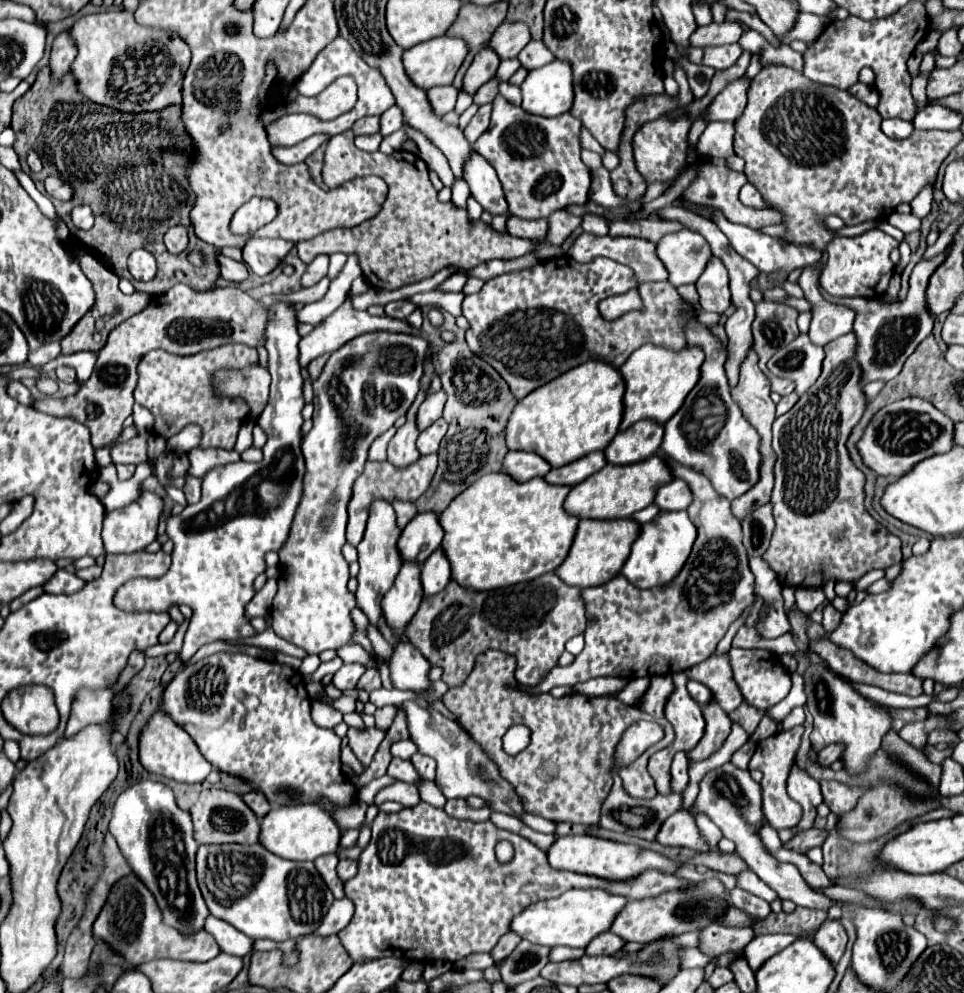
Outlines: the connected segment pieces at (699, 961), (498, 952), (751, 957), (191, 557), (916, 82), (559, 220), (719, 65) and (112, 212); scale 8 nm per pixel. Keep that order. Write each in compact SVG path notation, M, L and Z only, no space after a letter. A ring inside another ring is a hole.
M688 947L680 952L680 963L682 969L705 968L710 962L710 958L700 952L698 948Z
M512 932L504 934L504 936L500 938L500 942L496 944L496 948L490 952L492 958L494 958L496 962L500 962L502 958L506 958L506 956L518 946L518 942L520 942L520 936L516 936L516 934L512 934Z
M768 934L768 936L756 936L746 948L746 960L750 964L750 968L756 972L768 958L772 958L774 954L778 954L780 950L784 950L786 946L790 946L796 940L796 934Z
M276 302L270 306L266 326L266 350L270 354L270 400L258 418L268 434L264 458L260 462L244 462L216 466L202 476L202 498L198 504L186 506L180 518L171 514L166 520L166 534L174 542L172 566L156 580L128 580L118 588L114 604L128 612L168 612L178 626L184 622L178 606L186 604L194 610L188 636L178 654L180 662L214 640L248 638L257 632L248 620L266 616L276 594L276 578L268 578L264 588L256 594L254 580L264 572L264 554L280 550L286 542L292 518L302 496L304 458L300 452L302 426L302 376L298 362L298 322L294 318L294 304ZM174 606L174 608L172 608ZM246 606L246 618L244 618Z
M916 76L912 80L912 96L916 102L916 112L920 112L928 102L926 100L926 80L928 80L928 76Z
M560 210L560 212L552 214L548 218L548 222L550 222L550 228L548 228L546 240L554 246L560 246L570 236L570 232L582 224L582 218L570 214L568 210Z
M728 44L728 46L704 46L704 48L694 48L688 46L690 60L694 64L704 64L714 70L726 70L736 64L736 60L742 54L742 48L738 44Z
M46 66L38 72L30 90L14 102L12 130L16 134L14 150L20 156L22 170L28 176L44 178L54 174L70 182L78 180L74 200L52 200L56 214L66 222L74 238L100 252L104 256L104 264L116 274L128 278L138 292L160 296L178 282L192 286L192 290L214 288L220 276L220 250L196 238L190 222L190 210L196 194L192 194L186 168L194 162L194 142L190 134L186 134L180 104L166 106L164 110L152 114L120 114L120 110L94 104L90 98L82 96L76 90L76 78L72 78L72 72L68 72L60 82L52 82ZM30 148L34 148L44 162L44 170L40 174L30 174L28 170L26 154ZM78 204L90 204L94 210L96 222L88 232L70 226L70 212ZM176 224L188 228L190 244L182 254L170 256L162 236ZM136 248L152 248L154 252L158 274L152 282L138 282L128 272L126 260ZM190 248L202 250L204 268L190 266L186 260Z

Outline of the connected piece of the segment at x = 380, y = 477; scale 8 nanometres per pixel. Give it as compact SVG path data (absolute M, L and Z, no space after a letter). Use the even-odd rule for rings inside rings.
M430 454L430 456L420 456L420 460L404 470L398 470L394 468L390 462L366 462L366 468L362 472L362 476L356 480L354 484L354 492L352 492L352 500L348 504L348 528L346 528L346 540L356 546L364 534L364 526L366 526L366 520L368 520L368 506L374 498L384 498L388 502L392 502L394 498L398 500L410 500L414 502L418 496L422 496L430 482L432 482L432 476L436 472L436 466L438 466L438 456L436 454Z

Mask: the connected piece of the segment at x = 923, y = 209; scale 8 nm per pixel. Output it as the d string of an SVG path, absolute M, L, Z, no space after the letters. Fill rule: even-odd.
M926 186L924 190L920 190L920 194L912 200L912 214L918 218L924 218L930 212L930 204L932 204L932 188Z

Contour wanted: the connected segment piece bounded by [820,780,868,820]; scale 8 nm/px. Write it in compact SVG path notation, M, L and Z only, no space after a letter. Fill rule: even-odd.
M822 780L820 782L820 790L822 790L822 798L824 804L832 810L832 814L836 814L836 818L840 820L844 814L848 814L850 810L854 810L858 798L868 790L868 788L858 788L858 786L846 786L840 784L836 780Z

